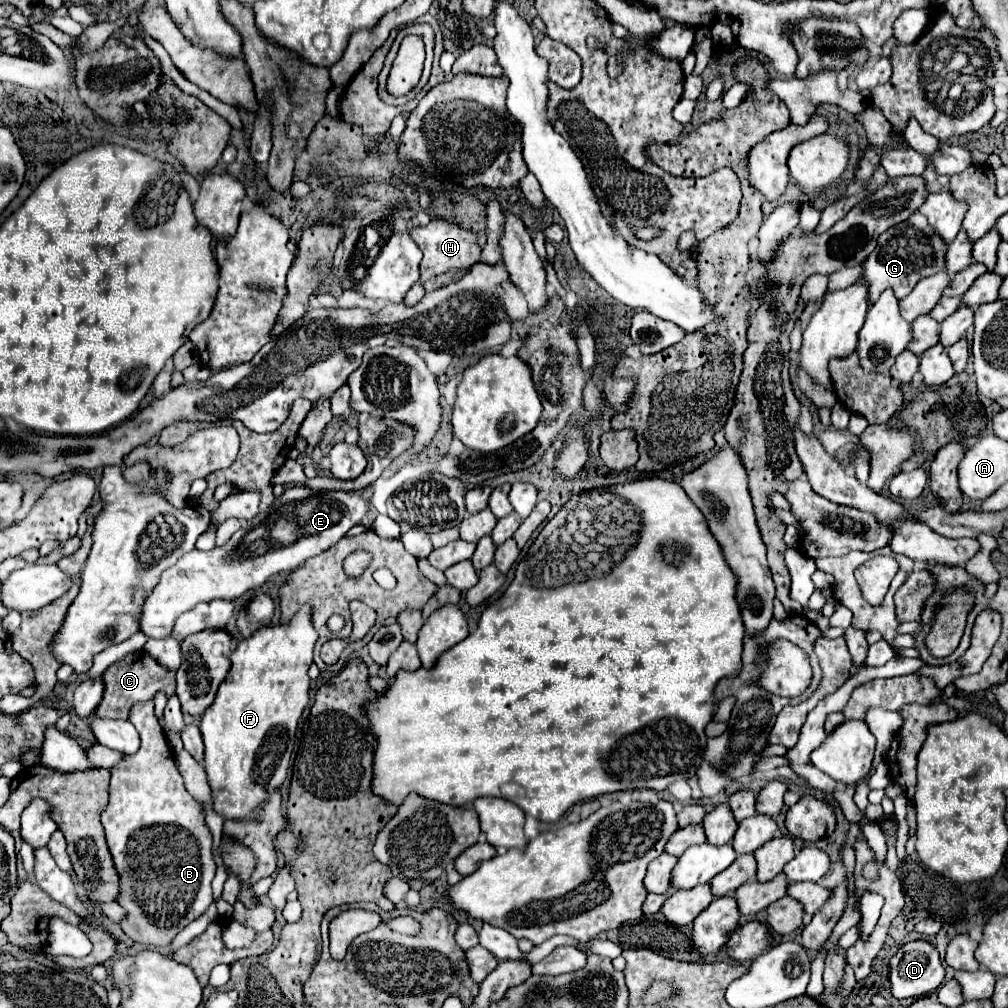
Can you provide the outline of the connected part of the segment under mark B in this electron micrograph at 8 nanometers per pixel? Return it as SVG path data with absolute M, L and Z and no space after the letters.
M136 703L130 711L130 723L138 729L142 745L138 753L126 755L116 767L110 769L110 803L102 813L102 825L114 867L120 875L120 893L116 903L126 909L126 917L120 921L120 927L122 931L128 929L128 937L132 941L156 949L170 945L178 931L182 931L210 907L210 883L216 873L216 863L210 853L212 835L204 823L200 803L184 787L182 775L176 769L174 753L170 751L166 735L154 715L154 703Z

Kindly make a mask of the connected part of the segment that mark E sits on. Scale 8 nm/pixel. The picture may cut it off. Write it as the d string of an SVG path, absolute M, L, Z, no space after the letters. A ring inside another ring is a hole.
M372 485L366 489L360 489L360 491L312 491L308 487L286 489L278 501L278 513L276 513L276 505L272 505L272 507L268 507L266 513L264 511L258 513L252 521L242 521L242 527L232 535L230 543L226 543L224 547L214 547L210 551L190 551L184 557L180 557L176 561L176 565L166 569L160 577L160 583L148 595L148 601L144 601L144 605L142 605L140 631L146 633L148 637L156 637L156 639L168 637L174 627L176 617L180 613L192 609L194 605L198 605L202 601L210 601L210 599L238 599L246 591L252 591L252 589L264 585L274 573L292 571L292 569L300 567L306 559L330 549L346 535L346 531L350 527L358 525L364 519L364 515L368 513L370 503L364 497L364 493L368 493L370 489L372 489Z

